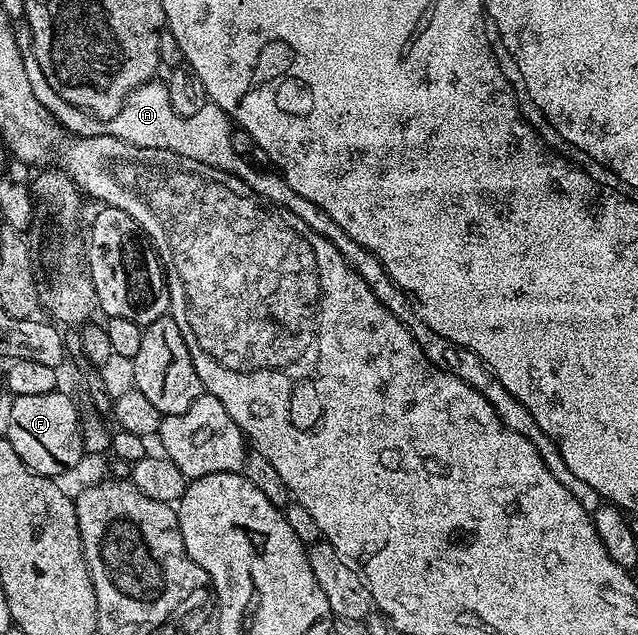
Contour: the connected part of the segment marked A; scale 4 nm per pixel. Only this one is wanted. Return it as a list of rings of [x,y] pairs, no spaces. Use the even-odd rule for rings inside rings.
[[[36,62],[27,63],[27,78],[31,81],[31,90],[35,90],[35,98],[39,98],[39,102],[43,102],[43,106],[50,114],[74,136],[100,136],[104,133],[106,136],[119,138],[123,142],[134,144],[140,148],[158,148],[159,150],[171,150],[175,154],[183,154],[183,158],[203,162],[203,166],[215,166],[215,170],[221,170],[239,178],[251,191],[259,194],[261,199],[269,201],[270,204],[278,204],[280,208],[286,208],[291,214],[295,214],[295,218],[303,218],[303,222],[307,222],[307,226],[311,226],[311,230],[315,230],[315,234],[327,238],[327,242],[331,242],[337,247],[339,254],[343,254],[345,261],[359,273],[363,282],[367,282],[367,286],[371,286],[371,294],[375,294],[375,298],[379,298],[379,302],[383,302],[383,306],[387,306],[387,310],[391,310],[391,314],[395,314],[395,318],[399,318],[399,322],[403,322],[403,326],[407,326],[407,330],[411,330],[419,350],[423,350],[423,354],[431,363],[439,366],[439,370],[447,370],[451,374],[455,374],[455,378],[459,378],[475,390],[479,390],[479,394],[483,394],[483,398],[487,398],[487,402],[491,402],[495,414],[499,414],[499,418],[504,424],[511,426],[511,430],[515,430],[515,434],[523,434],[523,438],[527,438],[537,447],[547,470],[551,470],[551,474],[555,474],[555,478],[559,478],[559,482],[563,482],[563,486],[567,486],[567,490],[571,490],[571,494],[575,494],[575,499],[579,501],[579,506],[583,506],[583,510],[592,514],[594,510],[601,507],[603,501],[600,494],[591,490],[591,486],[587,486],[587,482],[581,481],[576,474],[571,474],[571,469],[567,466],[567,462],[563,462],[555,442],[551,442],[551,438],[547,434],[543,434],[539,422],[535,422],[535,418],[531,418],[527,406],[523,406],[523,402],[519,402],[509,393],[507,386],[503,386],[503,382],[499,382],[499,378],[495,378],[493,371],[475,353],[466,348],[457,347],[447,338],[443,338],[443,334],[435,334],[435,330],[431,330],[431,326],[427,326],[427,322],[423,322],[421,313],[417,311],[409,293],[404,292],[390,278],[383,262],[379,262],[379,258],[375,258],[375,254],[371,254],[369,250],[359,246],[359,242],[355,242],[355,238],[351,238],[351,234],[347,234],[347,230],[343,230],[343,226],[335,223],[318,204],[307,202],[307,198],[303,198],[303,194],[295,194],[295,190],[291,190],[285,179],[276,171],[247,166],[247,162],[243,162],[243,158],[239,158],[239,154],[235,154],[235,146],[231,146],[234,125],[231,123],[229,115],[223,110],[219,110],[219,106],[210,102],[203,106],[203,110],[191,114],[191,118],[182,118],[179,114],[175,114],[175,110],[171,110],[168,87],[162,81],[160,84],[160,79],[154,78],[148,84],[141,84],[126,98],[119,114],[104,121],[94,118],[91,113],[84,112],[81,108],[71,106],[71,102],[59,98],[59,94],[55,94],[55,90],[51,90],[51,82],[47,82],[42,68]]]

